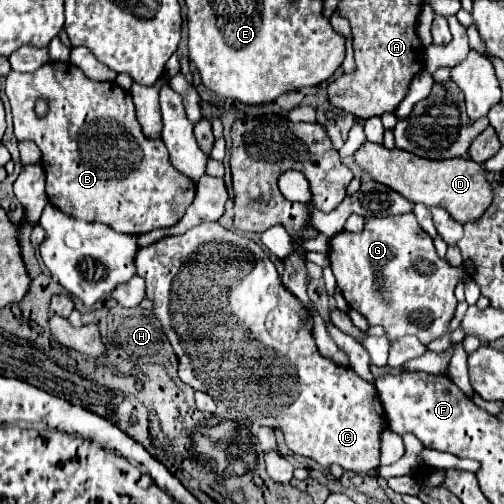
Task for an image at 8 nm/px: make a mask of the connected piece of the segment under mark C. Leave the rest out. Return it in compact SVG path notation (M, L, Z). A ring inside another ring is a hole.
M204 223L204 225L192 227L184 235L164 237L160 241L152 243L152 245L138 247L136 257L134 257L134 265L136 265L136 275L140 275L146 281L146 297L154 303L154 315L162 323L162 329L164 329L168 341L174 347L174 353L178 357L178 377L184 383L188 383L190 387L194 387L196 391L208 393L218 403L218 415L222 415L230 421L244 421L246 419L250 423L262 425L262 427L278 429L278 431L284 433L284 439L286 439L286 445L288 445L290 451L304 455L304 457L310 457L324 467L338 463L348 471L360 473L360 471L368 471L368 469L374 469L374 467L380 465L380 443L382 443L380 437L382 437L382 431L388 427L388 419L386 419L386 413L384 413L384 407L382 407L382 401L378 397L376 387L372 383L364 381L354 369L340 367L340 365L332 363L330 359L324 359L318 353L316 343L312 339L310 313L282 285L274 263L264 255L264 251L252 239L246 239L238 233L232 233L232 231L224 229L220 223Z

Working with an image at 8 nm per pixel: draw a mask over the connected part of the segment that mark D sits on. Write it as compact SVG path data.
M366 141L354 153L354 161L370 179L388 185L390 189L398 191L402 197L406 197L412 203L424 203L426 207L444 207L460 223L478 219L492 203L488 175L472 159L456 157L456 159L432 161L432 159L410 155L408 151L398 147L386 149L384 145Z

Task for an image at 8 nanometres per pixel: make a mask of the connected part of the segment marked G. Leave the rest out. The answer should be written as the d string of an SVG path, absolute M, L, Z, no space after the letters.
M414 213L382 219L370 217L360 233L340 231L330 239L328 259L336 277L336 285L350 309L356 309L360 315L364 315L370 325L384 327L390 341L396 341L404 335L414 335L422 345L430 345L448 331L458 303L454 289L458 283L466 281L466 273L462 267L454 267L446 259L438 257L432 237L418 225Z

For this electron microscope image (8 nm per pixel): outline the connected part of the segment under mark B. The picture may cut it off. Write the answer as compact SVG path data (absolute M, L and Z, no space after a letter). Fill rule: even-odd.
M46 63L42 65L40 69L36 71L30 71L30 73L20 73L20 71L10 71L8 77L6 77L6 95L8 95L8 101L10 101L10 107L12 107L12 117L14 117L14 133L16 133L16 139L18 141L34 141L40 151L42 151L42 167L44 167L44 173L46 173L46 195L50 199L50 203L54 207L60 207L60 211L64 211L66 215L72 215L76 219L82 219L82 221L98 221L98 223L106 223L108 227L112 227L114 231L120 231L120 233L130 233L130 235L142 235L142 233L148 233L152 229L158 229L158 227L172 227L176 225L184 211L188 209L188 205L192 203L194 199L194 193L196 193L196 183L192 183L192 179L188 179L186 175L182 175L180 171L176 171L168 159L168 151L162 143L162 139L146 139L142 129L140 129L140 123L136 121L136 115L134 115L134 103L132 103L132 95L124 89L120 89L116 83L100 83L100 81L92 81L88 79L76 65L72 63ZM38 99L46 99L48 103L48 111L44 117L38 117L36 115L36 101Z

